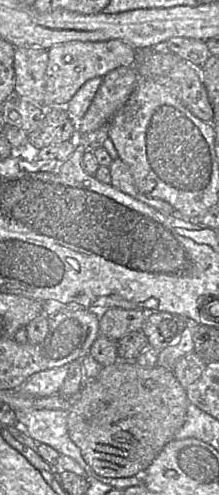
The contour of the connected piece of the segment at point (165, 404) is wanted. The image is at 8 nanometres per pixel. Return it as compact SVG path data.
M118 360L103 367L94 380L86 381L75 396L75 403L68 411L68 434L96 474L105 478L141 476L183 426L189 403L186 389L172 370L158 365L147 368L136 361Z

